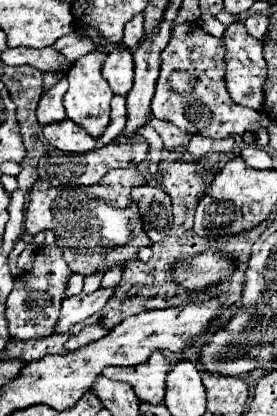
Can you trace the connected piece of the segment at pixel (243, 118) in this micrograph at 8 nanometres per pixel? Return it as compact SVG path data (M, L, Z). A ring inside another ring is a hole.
M195 23L177 25L169 45L161 53L161 59L163 59L161 77L157 81L155 95L151 99L153 117L169 121L189 135L203 135L203 137L213 137L213 139L241 135L251 125L259 125L261 113L233 103L227 93L223 39L209 35ZM173 71L191 73L195 77L195 91L193 93L173 93L169 89L169 73L173 73Z

